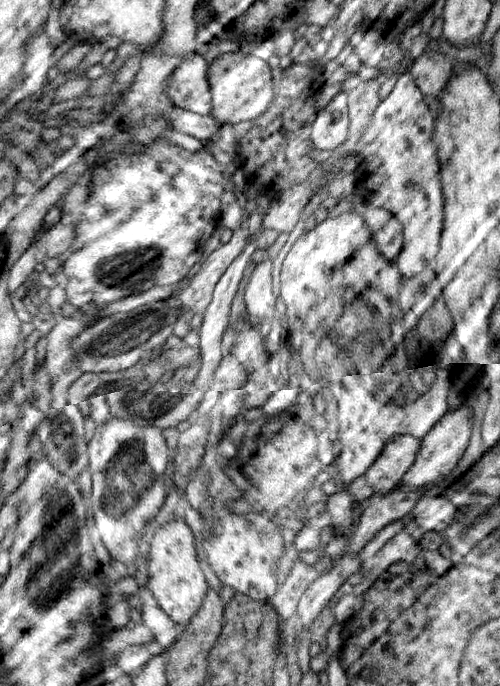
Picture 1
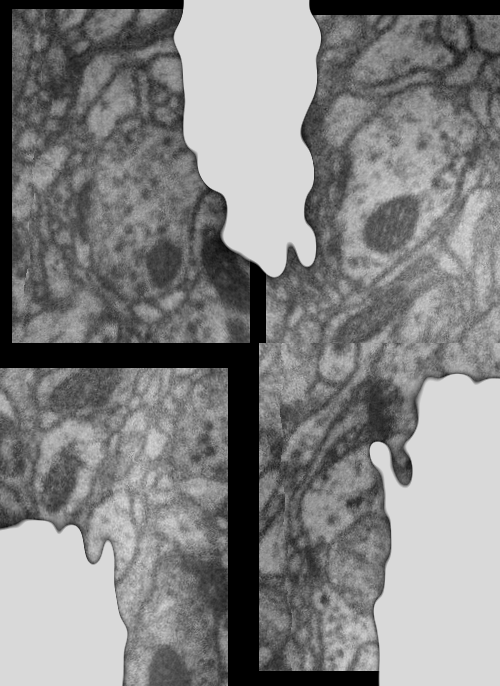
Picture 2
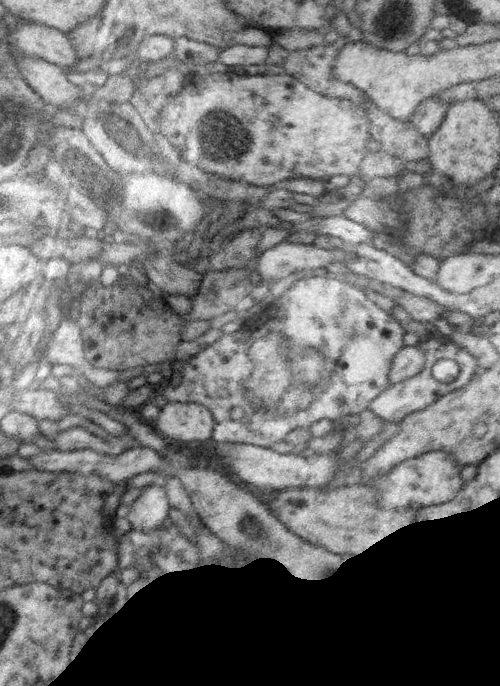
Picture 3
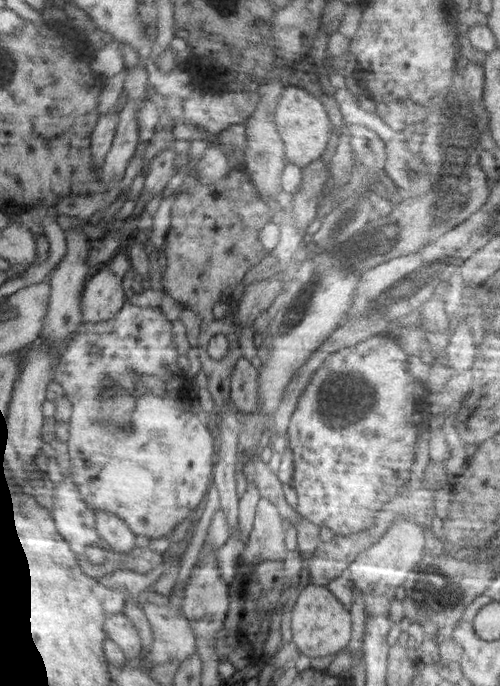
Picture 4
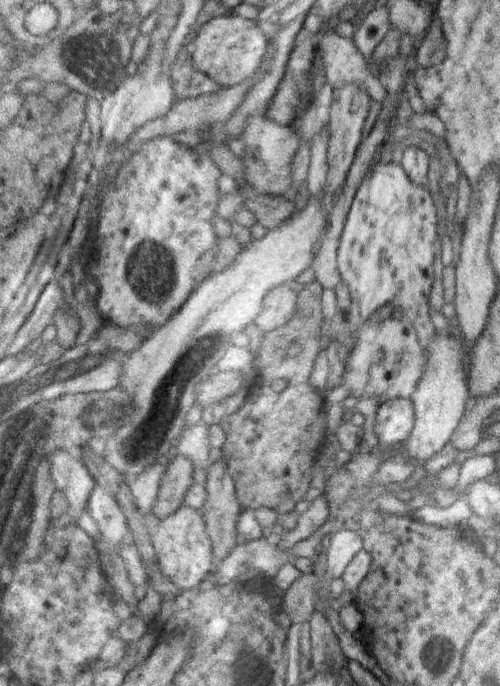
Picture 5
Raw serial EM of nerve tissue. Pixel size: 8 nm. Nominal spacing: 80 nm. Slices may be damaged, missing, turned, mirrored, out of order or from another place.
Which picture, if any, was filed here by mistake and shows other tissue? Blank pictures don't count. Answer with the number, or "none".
none

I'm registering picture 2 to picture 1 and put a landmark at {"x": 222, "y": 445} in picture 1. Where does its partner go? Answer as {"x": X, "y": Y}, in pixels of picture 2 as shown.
{"x": 173, "y": 413}

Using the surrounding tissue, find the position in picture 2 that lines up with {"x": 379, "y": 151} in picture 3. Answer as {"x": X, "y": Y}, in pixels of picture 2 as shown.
{"x": 465, "y": 90}

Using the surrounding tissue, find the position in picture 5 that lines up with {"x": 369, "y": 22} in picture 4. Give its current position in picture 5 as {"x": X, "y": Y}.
{"x": 92, "y": 644}

